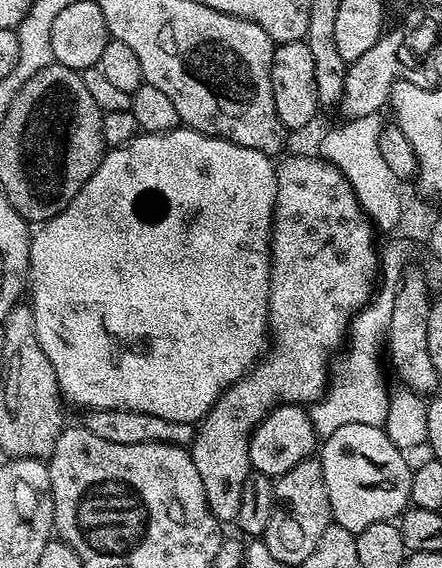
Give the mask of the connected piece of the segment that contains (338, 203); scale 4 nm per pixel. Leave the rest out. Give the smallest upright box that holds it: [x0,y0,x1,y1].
[190,155,381,523]

